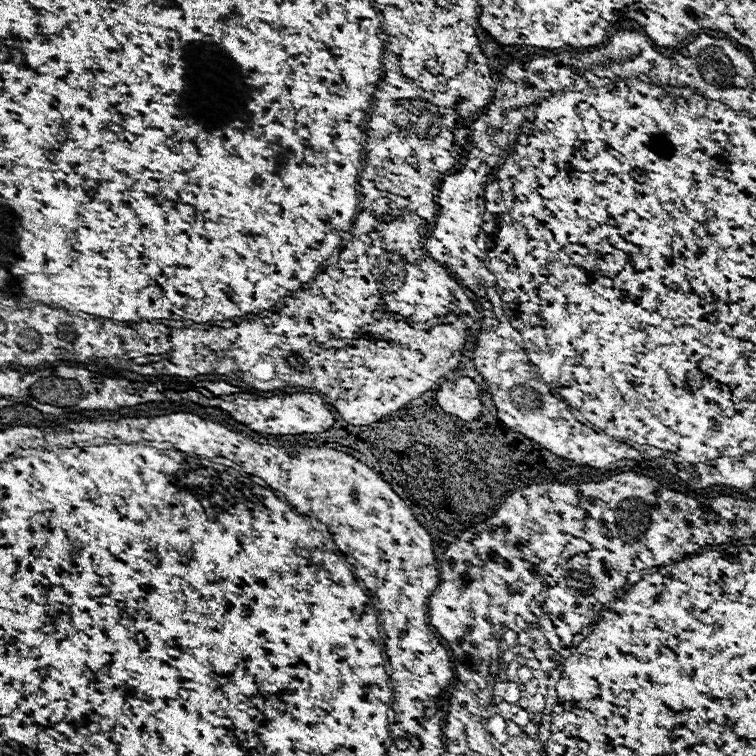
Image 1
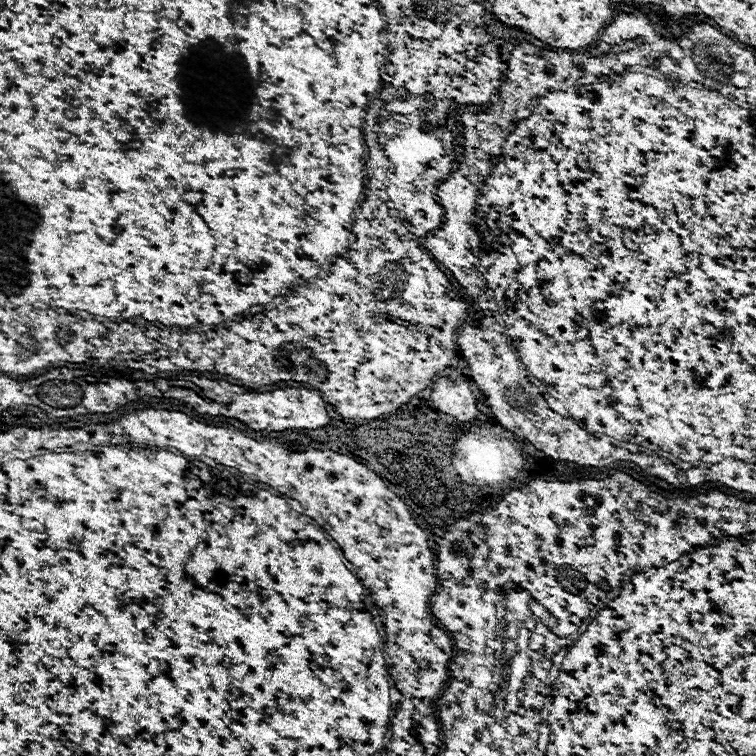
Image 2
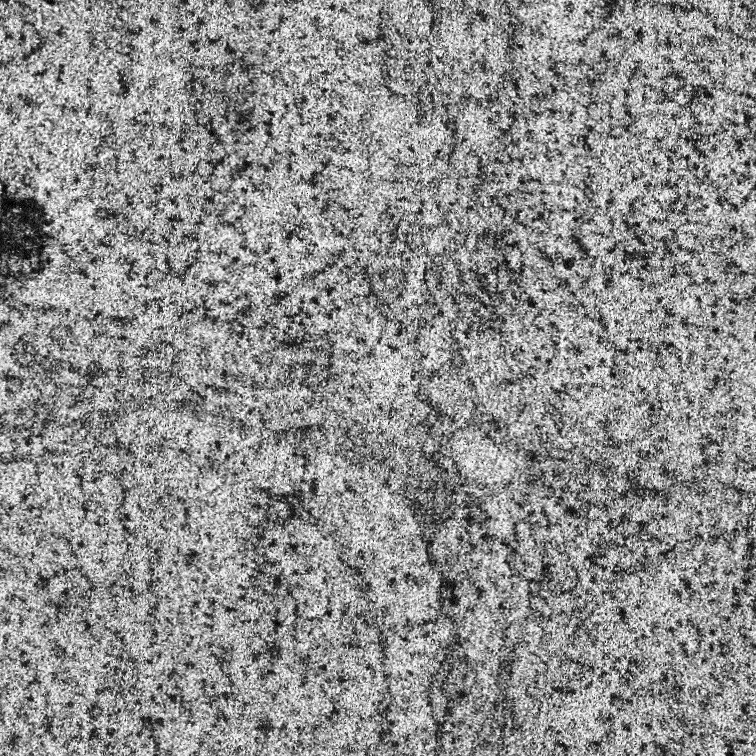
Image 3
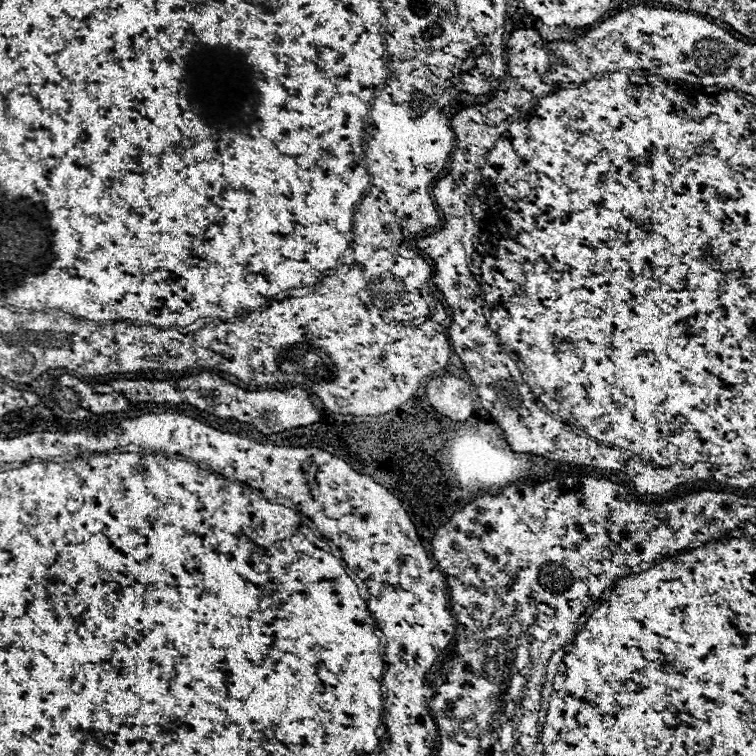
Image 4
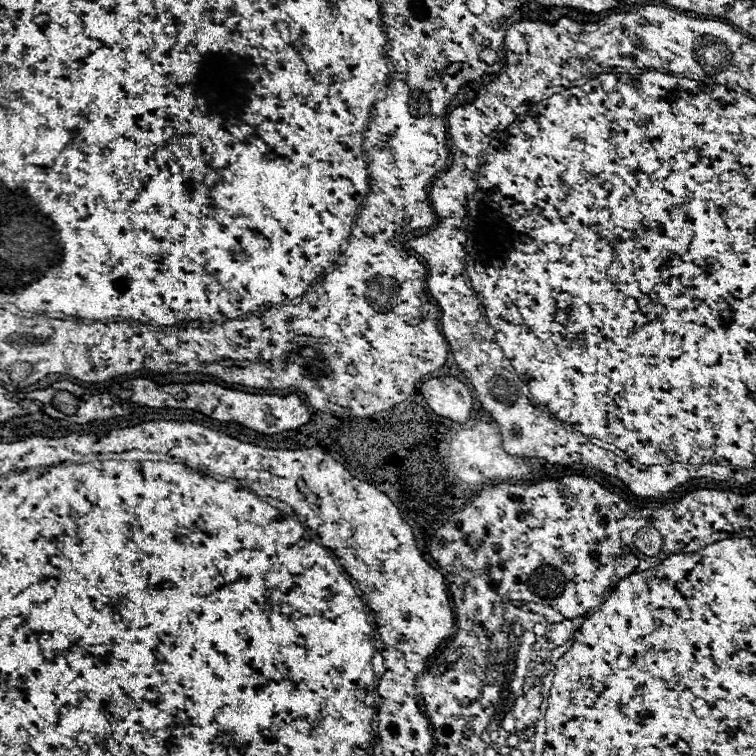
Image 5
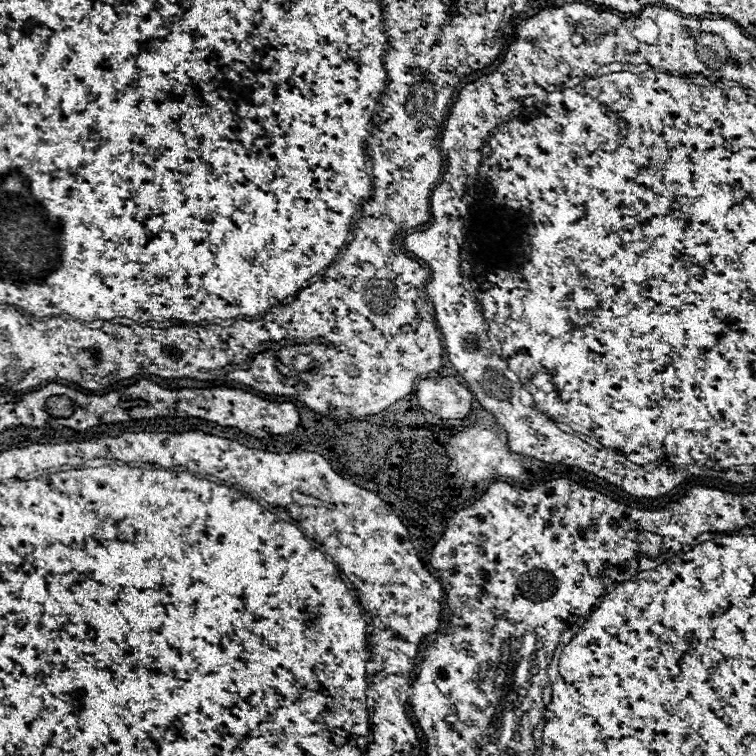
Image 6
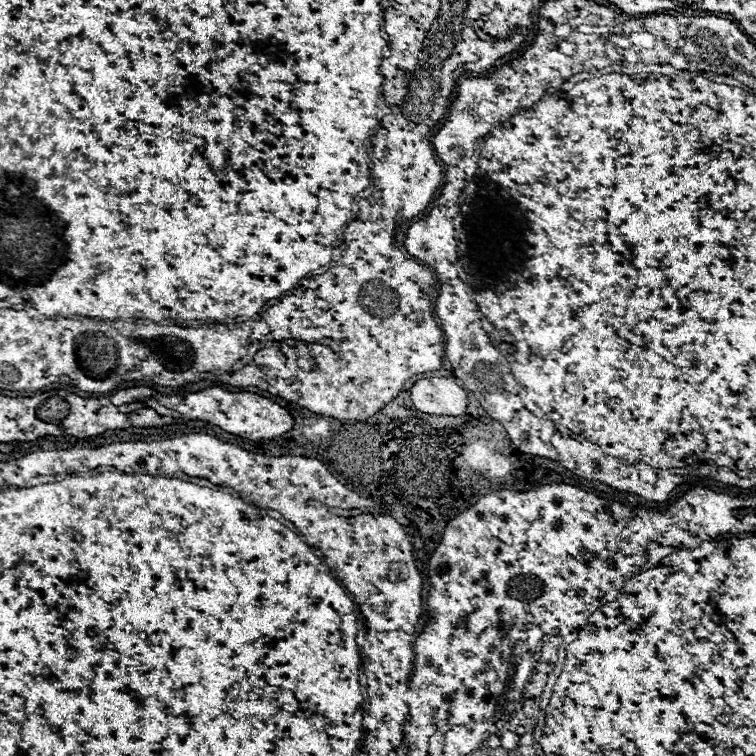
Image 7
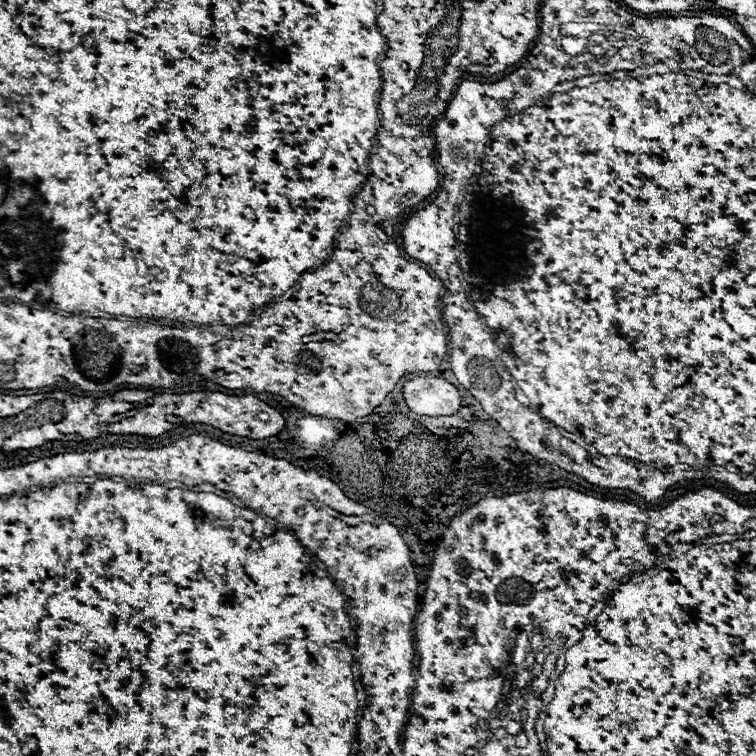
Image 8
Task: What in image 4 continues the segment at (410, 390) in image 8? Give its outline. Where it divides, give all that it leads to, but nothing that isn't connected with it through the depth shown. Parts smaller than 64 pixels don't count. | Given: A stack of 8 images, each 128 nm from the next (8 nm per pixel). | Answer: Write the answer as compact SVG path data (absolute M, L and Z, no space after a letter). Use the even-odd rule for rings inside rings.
M456 376L432 378L426 386L426 394L428 394L428 400L434 406L434 410L452 420L464 422L474 412L472 388ZM436 396L438 396L438 400L436 400Z

